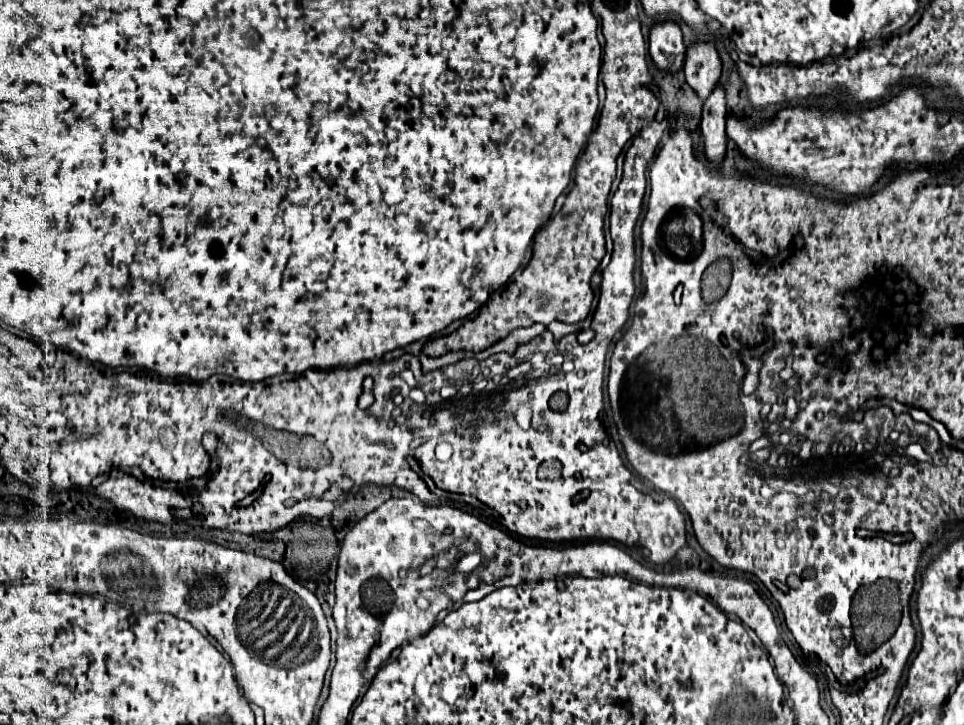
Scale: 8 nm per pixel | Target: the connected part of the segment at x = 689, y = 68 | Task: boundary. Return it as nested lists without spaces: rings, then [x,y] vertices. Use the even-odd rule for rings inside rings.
[[[694,44],[686,52],[684,76],[700,100],[706,100],[720,80],[722,62],[712,44]]]

